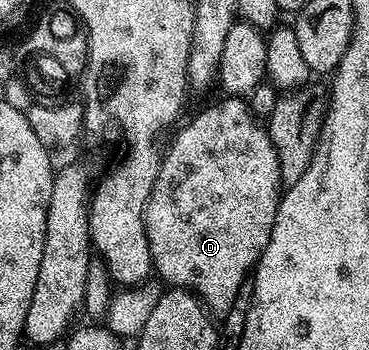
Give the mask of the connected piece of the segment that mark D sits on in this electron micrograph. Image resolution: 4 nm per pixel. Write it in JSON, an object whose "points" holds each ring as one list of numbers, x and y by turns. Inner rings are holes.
{"points":[[228,95,223,98,225,101,216,101,213,105,208,105,176,138,172,141,168,153,163,154,160,162,160,170,154,179,154,187,148,196,148,202,144,208,144,230,146,231,146,239,150,243,150,255,155,272,160,272,159,280,161,282,169,281,169,286,178,289,187,289,200,298,205,310,209,314,215,315,217,318,223,319,230,307,233,306,234,299,241,296,243,287,249,280,250,274,253,272,254,266,260,260,260,256,264,254,266,243,270,243,270,235,274,227,274,219,276,218,276,208,280,206,281,183,280,168,278,167,278,157,274,151,274,143,268,138,268,130,263,124,256,125,256,117,248,110,247,100,241,99,236,95]]}

